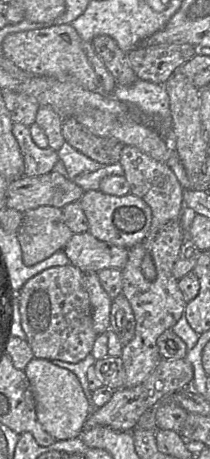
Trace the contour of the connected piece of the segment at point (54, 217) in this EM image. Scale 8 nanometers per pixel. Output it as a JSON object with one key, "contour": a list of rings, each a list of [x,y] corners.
{"contour":[[[40,206],[23,212],[22,223],[16,232],[23,262],[27,266],[63,250],[73,235],[63,222],[62,209],[53,206]]]}

